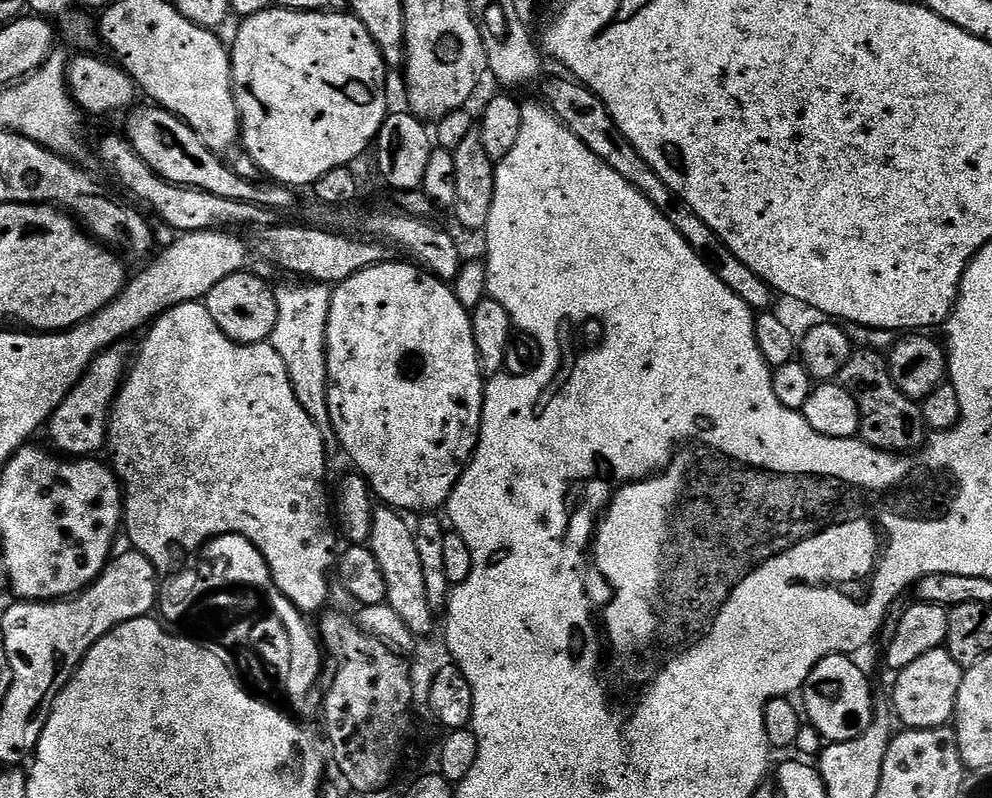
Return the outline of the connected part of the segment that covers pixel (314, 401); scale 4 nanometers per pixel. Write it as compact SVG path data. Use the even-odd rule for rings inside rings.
M301 284L302 286L282 286L275 289L278 306L278 322L275 323L270 343L287 364L299 405L310 415L321 431L323 449L330 460L340 456L342 449L337 432L330 422L328 402L328 322L332 302L331 289L327 285Z

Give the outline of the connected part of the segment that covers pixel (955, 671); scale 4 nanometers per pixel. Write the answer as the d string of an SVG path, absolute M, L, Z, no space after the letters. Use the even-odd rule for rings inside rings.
M947 647L930 650L930 654L922 654L915 662L910 662L901 672L895 673L896 685L892 688L892 708L896 716L901 720L904 728L943 728L956 715L956 703L958 702L958 690L962 686L962 678L965 669L950 658Z

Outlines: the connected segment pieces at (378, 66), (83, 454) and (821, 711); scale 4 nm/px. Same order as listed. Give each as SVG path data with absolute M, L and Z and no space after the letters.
M273 6L253 16L245 16L239 23L240 29L237 30L236 37L230 40L230 55L232 57L232 89L240 115L242 148L250 158L254 158L261 173L269 181L283 184L293 190L301 190L300 188L304 187L307 189L315 184L318 178L322 178L322 174L327 174L328 171L335 168L349 167L356 158L365 155L373 147L380 127L384 125L385 118L390 114L390 107L388 108L390 69L384 63L384 53L374 42L374 38L370 38L370 30L366 30L366 26L362 26L362 22L357 16L353 16L347 11L291 12L285 8Z
M113 346L100 353L88 367L81 378L66 394L66 398L52 412L46 425L46 433L52 439L51 447L64 458L92 458L105 451L108 443L108 421L110 409L116 403L121 384L124 383L126 369L130 364L130 356L119 352Z
M848 654L827 656L814 666L810 678L806 678L802 689L804 704L802 712L807 723L817 728L825 741L837 744L850 742L865 732L874 719L872 713L872 688L864 672Z

